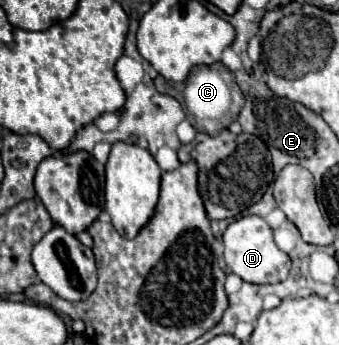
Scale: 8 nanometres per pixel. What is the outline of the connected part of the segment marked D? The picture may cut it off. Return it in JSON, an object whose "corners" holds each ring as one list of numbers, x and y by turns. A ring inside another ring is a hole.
{"corners":[[247,215,237,221,233,221,225,233,223,233,223,243,225,243,225,253,223,259,229,265,229,269,239,275,247,283,279,283,287,279,291,271,291,259,287,253,283,253,275,241,273,241,273,231,267,225,267,221,259,215]]}

